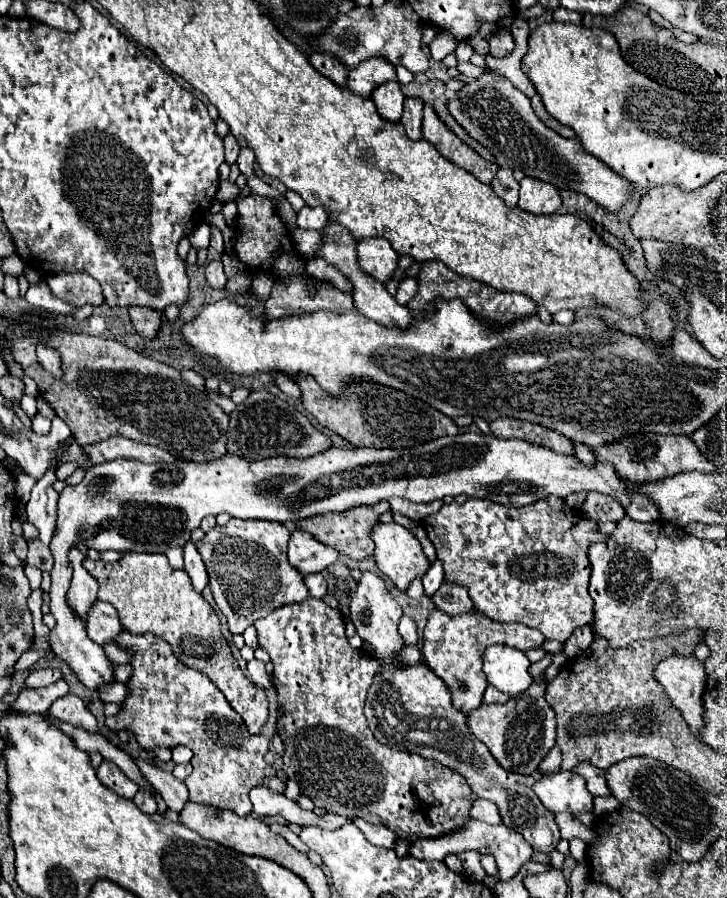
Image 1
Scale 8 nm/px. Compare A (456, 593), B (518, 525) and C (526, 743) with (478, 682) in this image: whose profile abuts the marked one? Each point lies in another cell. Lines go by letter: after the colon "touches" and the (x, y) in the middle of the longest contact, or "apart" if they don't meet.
A: touches (453, 615)
B: touches (510, 623)
C: touches (475, 710)

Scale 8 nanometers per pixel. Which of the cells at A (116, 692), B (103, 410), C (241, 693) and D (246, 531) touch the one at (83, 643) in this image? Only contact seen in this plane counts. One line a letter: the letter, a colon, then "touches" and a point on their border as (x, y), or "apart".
A: touches (106, 685)
B: touches (201, 461)
C: touches (144, 552)
D: touches (260, 519)

